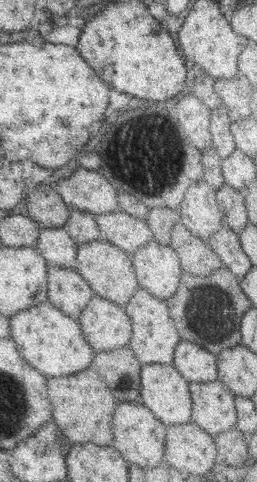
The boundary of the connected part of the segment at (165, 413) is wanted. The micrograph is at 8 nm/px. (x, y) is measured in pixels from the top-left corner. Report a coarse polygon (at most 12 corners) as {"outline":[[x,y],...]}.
{"outline":[[143,365],[141,395],[164,424],[191,418],[173,365]]}

